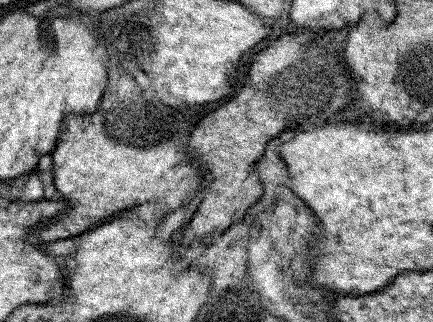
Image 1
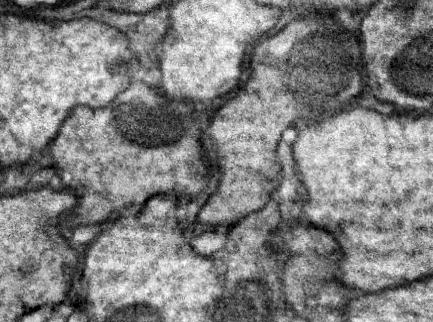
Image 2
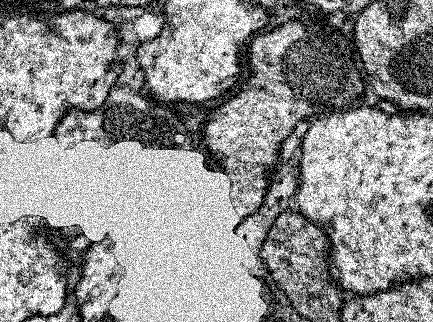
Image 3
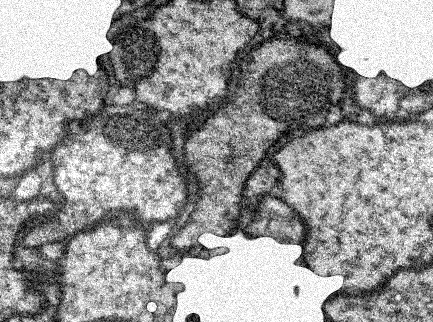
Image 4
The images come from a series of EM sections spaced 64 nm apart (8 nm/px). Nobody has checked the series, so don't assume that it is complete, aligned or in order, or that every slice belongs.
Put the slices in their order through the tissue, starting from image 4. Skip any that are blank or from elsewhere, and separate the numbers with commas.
4, 1, 3, 2

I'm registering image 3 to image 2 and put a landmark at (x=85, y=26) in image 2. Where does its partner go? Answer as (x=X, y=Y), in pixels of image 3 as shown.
(x=84, y=18)

